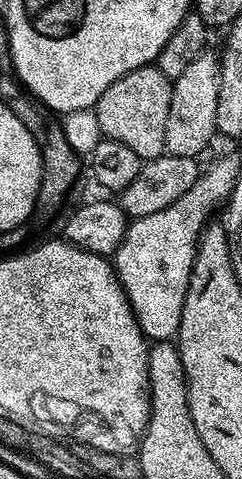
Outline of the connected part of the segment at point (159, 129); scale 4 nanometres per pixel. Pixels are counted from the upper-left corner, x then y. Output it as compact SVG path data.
M156 65L143 66L110 84L96 101L94 111L104 138L138 152L141 160L159 158L165 153L166 120L170 116L170 96L173 79L163 74Z

